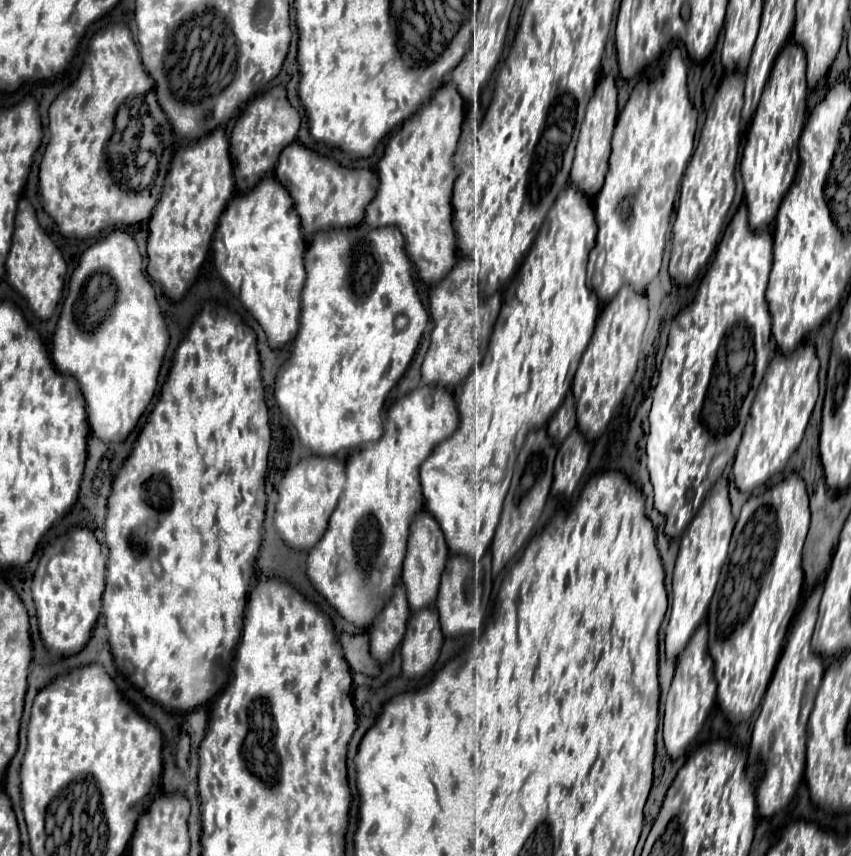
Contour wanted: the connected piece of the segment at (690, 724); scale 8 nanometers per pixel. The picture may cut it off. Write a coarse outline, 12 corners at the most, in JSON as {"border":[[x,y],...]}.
{"border":[[702,623],[666,697],[664,745],[678,759],[714,705]]}

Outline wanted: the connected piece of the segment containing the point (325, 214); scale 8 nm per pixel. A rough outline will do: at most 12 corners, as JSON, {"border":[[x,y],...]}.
{"border":[[284,147],[276,177],[306,241],[364,219],[374,171]]}

